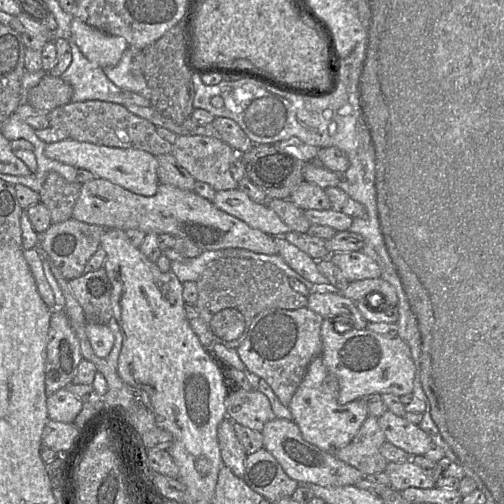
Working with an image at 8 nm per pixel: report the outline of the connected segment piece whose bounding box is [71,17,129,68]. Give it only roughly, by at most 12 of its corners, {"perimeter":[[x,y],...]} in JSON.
{"perimeter":[[77,17],[71,36],[101,68],[118,64],[129,48],[123,37]]}

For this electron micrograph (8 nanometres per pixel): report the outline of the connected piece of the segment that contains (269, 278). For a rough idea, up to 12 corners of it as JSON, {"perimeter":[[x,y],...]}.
{"perimeter":[[212,260],[194,306],[236,349],[261,312],[307,307],[274,263]]}

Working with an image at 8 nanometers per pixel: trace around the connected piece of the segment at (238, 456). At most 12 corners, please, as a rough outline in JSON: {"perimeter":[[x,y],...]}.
{"perimeter":[[227,416],[217,438],[224,465],[243,478],[247,453]]}

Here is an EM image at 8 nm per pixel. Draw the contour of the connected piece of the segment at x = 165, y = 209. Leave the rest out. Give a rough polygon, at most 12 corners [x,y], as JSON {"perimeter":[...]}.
{"perimeter":[[81,185],[71,218],[169,233],[203,251],[278,254],[274,236],[195,191]]}

